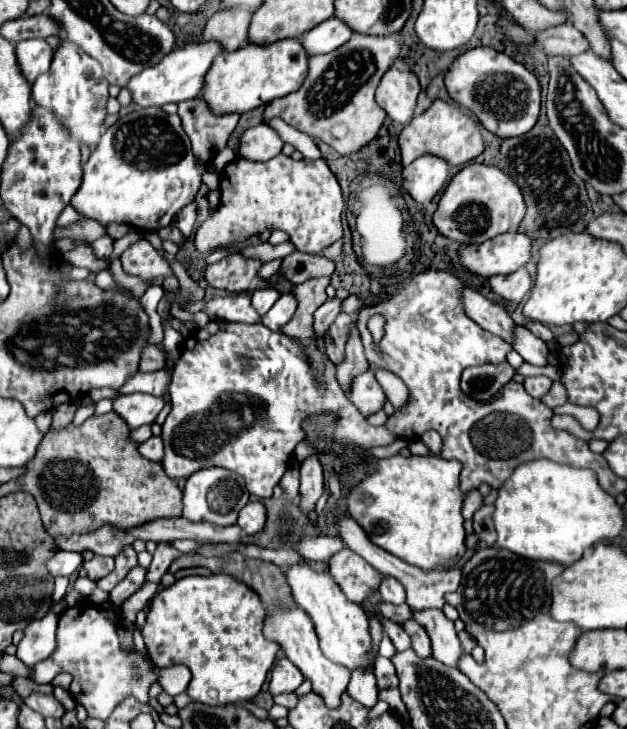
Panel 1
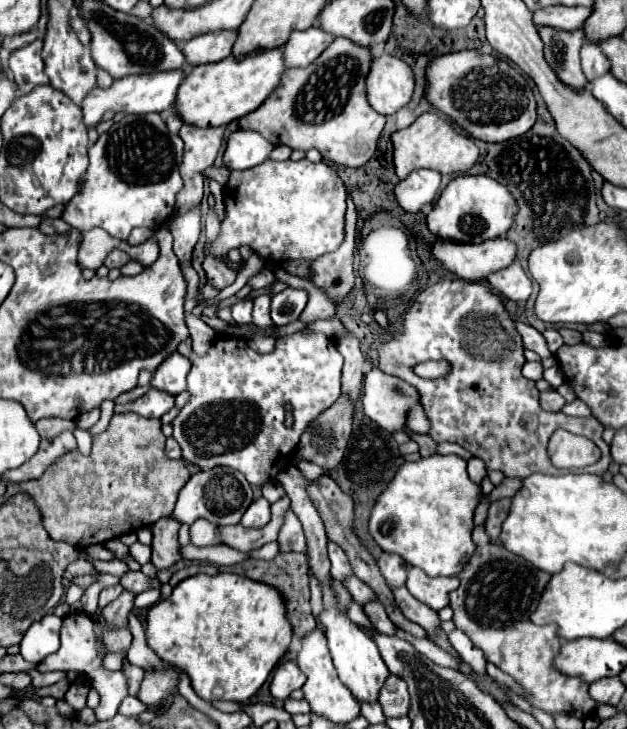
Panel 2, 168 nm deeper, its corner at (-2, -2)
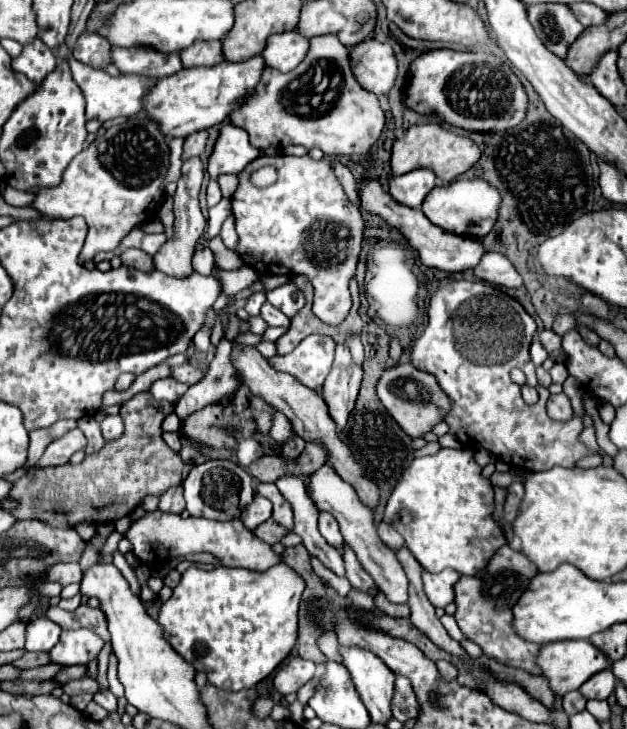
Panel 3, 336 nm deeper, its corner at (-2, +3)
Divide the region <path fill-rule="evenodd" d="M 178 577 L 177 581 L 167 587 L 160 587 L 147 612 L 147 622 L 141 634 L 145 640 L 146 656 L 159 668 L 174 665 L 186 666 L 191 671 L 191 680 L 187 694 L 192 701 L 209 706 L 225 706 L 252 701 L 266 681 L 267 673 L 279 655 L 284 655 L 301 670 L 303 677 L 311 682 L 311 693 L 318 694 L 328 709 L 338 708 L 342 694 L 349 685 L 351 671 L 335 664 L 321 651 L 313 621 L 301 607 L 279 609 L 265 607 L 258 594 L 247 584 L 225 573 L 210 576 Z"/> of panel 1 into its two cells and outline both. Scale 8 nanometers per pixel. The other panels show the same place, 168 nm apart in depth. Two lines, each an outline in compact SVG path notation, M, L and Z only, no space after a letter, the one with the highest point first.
M196 573L193 575L187 578L179 576L168 588L161 586L156 596L151 599L146 614L147 622L141 630L147 648L146 656L159 668L186 666L192 676L186 692L192 701L209 706L252 701L259 694L267 673L281 654L279 644L268 640L263 633L269 608L262 604L255 591L233 576L225 573L210 576L199 576Z
M270 607L265 621L264 636L279 644L281 655L301 670L303 677L311 682L311 693L318 694L328 709L338 708L342 702L342 694L349 685L351 671L335 664L321 651L313 621L301 607L279 609Z

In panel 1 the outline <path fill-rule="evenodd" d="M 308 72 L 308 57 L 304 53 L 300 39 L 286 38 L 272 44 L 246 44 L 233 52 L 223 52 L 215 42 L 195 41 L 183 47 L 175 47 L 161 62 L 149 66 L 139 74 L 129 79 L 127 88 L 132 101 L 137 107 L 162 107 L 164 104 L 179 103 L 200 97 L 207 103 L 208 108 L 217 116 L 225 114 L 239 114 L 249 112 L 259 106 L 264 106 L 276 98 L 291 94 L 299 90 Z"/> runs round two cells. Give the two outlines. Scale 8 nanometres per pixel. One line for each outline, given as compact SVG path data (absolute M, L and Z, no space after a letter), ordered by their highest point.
M286 38L272 44L246 44L233 52L221 51L205 75L200 98L217 116L249 112L276 98L299 90L308 72L308 57L300 39Z
M195 41L183 47L175 47L161 62L131 77L124 88L127 88L137 107L141 108L162 107L173 102L179 105L183 101L200 97L205 75L221 51L220 46L212 41Z

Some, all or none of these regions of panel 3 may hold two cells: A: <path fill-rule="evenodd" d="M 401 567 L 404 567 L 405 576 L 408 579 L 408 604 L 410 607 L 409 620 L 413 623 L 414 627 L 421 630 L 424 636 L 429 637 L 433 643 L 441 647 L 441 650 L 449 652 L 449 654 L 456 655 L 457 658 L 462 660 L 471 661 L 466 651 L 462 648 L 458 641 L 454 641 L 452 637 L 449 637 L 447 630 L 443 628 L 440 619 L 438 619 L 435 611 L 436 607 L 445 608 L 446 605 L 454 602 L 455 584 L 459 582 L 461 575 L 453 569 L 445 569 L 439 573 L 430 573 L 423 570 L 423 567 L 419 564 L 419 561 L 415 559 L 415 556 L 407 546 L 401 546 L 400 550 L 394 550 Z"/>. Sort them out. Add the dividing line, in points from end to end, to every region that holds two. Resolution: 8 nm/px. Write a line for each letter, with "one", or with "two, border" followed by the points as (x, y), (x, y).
A: two, border (423, 570), (421, 572), (423, 590), (435, 608)

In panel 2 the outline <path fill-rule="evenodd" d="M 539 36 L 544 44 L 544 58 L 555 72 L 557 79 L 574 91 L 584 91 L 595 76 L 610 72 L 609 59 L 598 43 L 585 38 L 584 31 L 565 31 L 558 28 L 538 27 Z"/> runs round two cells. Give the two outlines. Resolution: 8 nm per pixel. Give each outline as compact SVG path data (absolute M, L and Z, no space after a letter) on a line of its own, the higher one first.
M538 27L544 44L544 58L555 72L557 79L574 91L584 91L590 80L580 63L580 48L584 43L584 31L565 31L558 28Z
M584 39L580 48L580 63L587 79L593 81L595 76L610 72L609 59L605 56L598 43Z

